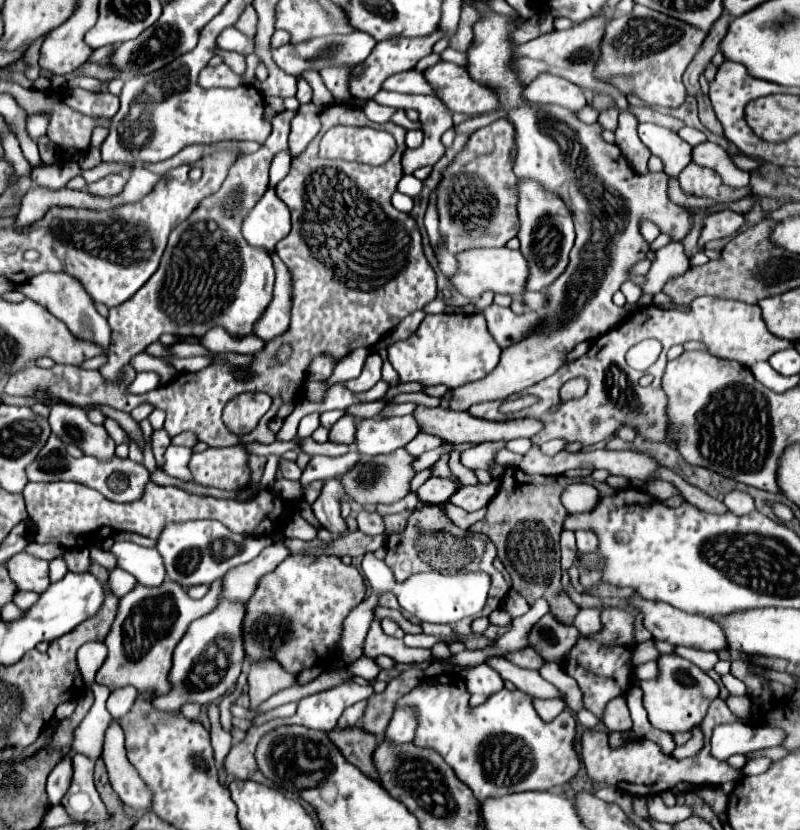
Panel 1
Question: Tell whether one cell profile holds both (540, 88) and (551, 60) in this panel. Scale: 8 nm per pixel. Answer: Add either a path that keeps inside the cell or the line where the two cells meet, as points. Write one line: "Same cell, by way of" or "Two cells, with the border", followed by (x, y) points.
Two cells, with the border (527, 85), (533, 82), (538, 74), (551, 72), (581, 88)

